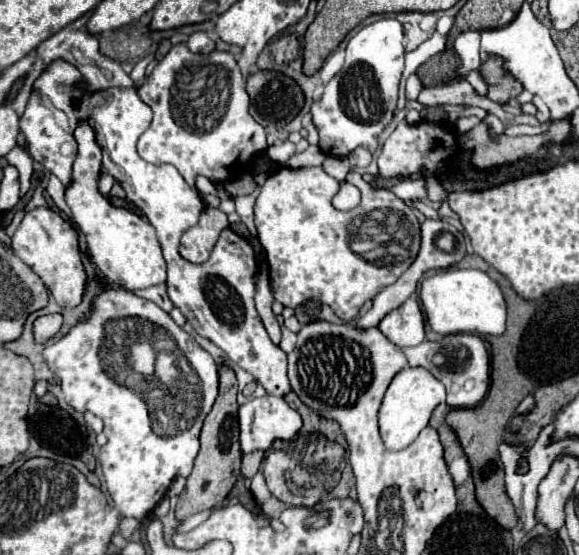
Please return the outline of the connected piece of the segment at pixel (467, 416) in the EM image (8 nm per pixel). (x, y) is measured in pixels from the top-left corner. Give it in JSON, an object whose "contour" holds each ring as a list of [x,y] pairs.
{"contour":[[[464,256],[464,260],[460,262],[462,268],[478,268],[478,270],[486,270],[490,274],[490,278],[494,278],[504,292],[506,304],[508,304],[508,326],[506,332],[502,336],[490,336],[490,346],[492,346],[492,386],[490,392],[486,396],[486,400],[482,404],[478,404],[476,408],[454,408],[448,412],[446,422],[452,426],[452,430],[456,432],[468,460],[472,466],[472,478],[476,484],[476,498],[482,504],[482,508],[506,530],[512,530],[518,524],[516,518],[516,510],[514,504],[510,502],[508,494],[506,494],[506,486],[504,486],[504,470],[502,470],[502,462],[498,458],[498,444],[504,438],[506,426],[510,422],[510,418],[514,416],[518,404],[522,402],[522,398],[526,394],[530,394],[536,386],[536,382],[532,378],[528,378],[526,374],[520,372],[518,368],[518,346],[520,346],[520,338],[522,332],[526,330],[530,318],[536,312],[536,304],[532,300],[524,300],[522,296],[518,296],[510,284],[510,280],[500,274],[496,268],[492,268],[486,260],[482,260],[480,256]]]}

